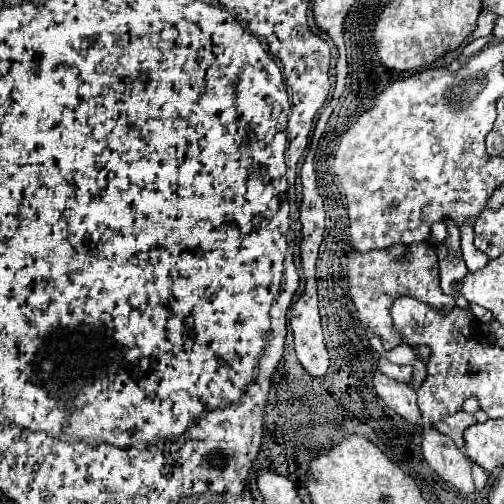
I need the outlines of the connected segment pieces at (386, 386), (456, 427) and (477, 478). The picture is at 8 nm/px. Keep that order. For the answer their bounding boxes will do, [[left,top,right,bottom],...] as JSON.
[[372,371,420,423],[438,411,476,447],[472,463,488,491]]

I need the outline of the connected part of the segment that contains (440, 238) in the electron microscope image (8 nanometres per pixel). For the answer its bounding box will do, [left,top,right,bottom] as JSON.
[429,222,448,243]

